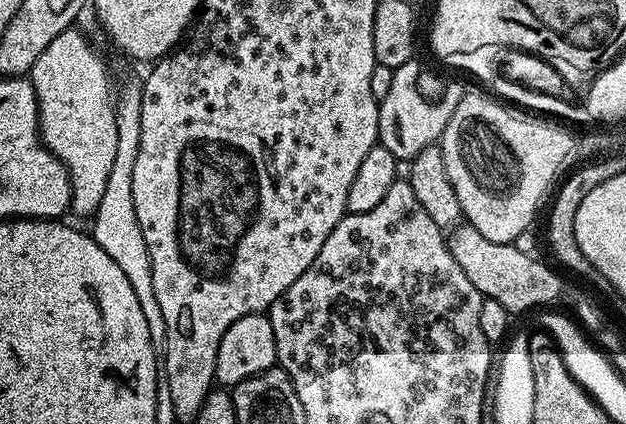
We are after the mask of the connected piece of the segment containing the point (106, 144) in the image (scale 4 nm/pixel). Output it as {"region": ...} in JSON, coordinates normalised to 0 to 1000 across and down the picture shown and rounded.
{"region":[[[117,66],[80,94],[73,123],[54,142],[48,191],[64,257],[64,330],[115,417],[113,502],[152,507],[188,358],[185,271],[166,269],[166,248],[182,231],[181,205],[173,205],[173,165],[139,85]]]}

